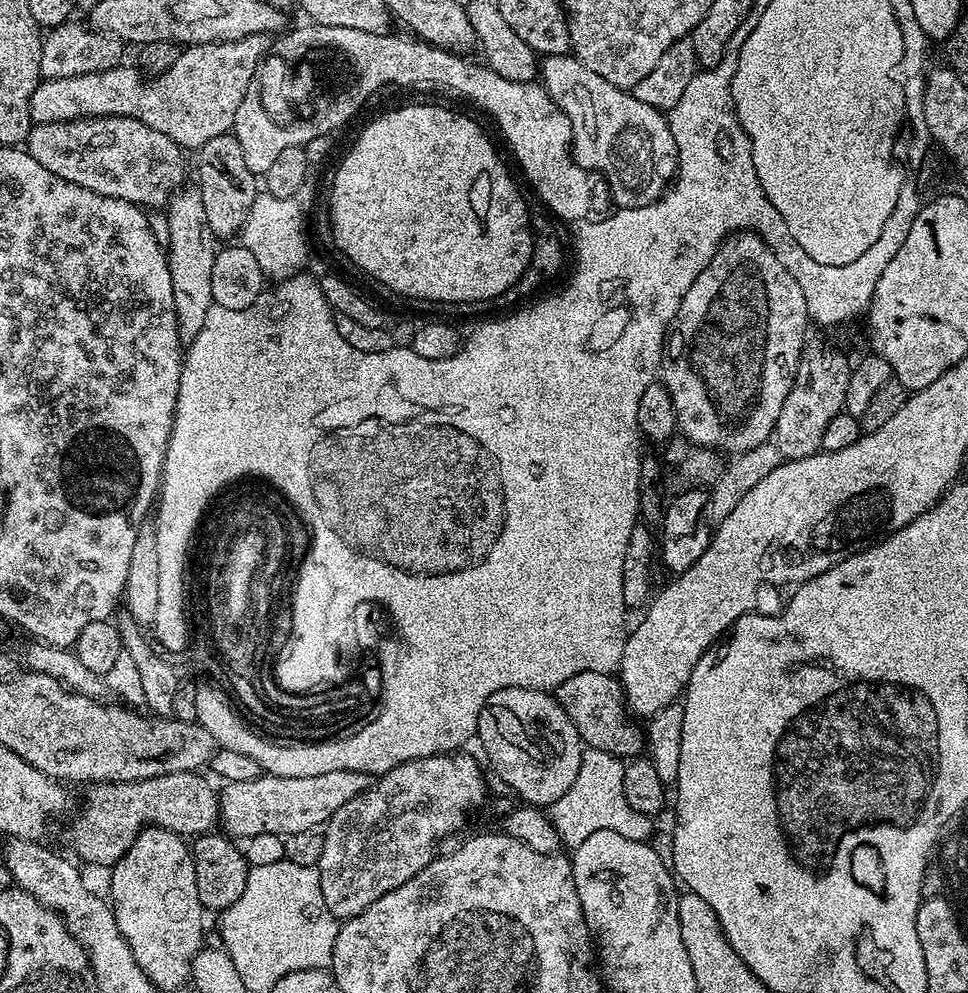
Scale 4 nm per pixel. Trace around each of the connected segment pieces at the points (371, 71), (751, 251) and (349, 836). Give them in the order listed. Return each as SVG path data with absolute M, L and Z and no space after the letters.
M309 23L307 27L293 27L271 41L268 55L254 70L254 78L246 90L246 98L242 98L242 106L238 106L232 132L238 138L238 146L242 146L242 154L246 157L246 166L252 172L262 174L270 170L270 166L278 159L278 154L282 154L282 150L290 150L290 146L302 146L310 142L310 138L335 133L335 128L342 127L379 88L384 88L387 84L437 84L438 87L477 104L500 127L513 158L520 163L525 178L532 183L541 202L553 212L553 217L561 216L564 220L580 222L589 215L587 212L592 208L592 184L588 181L589 173L572 159L570 118L566 118L564 111L548 97L547 90L539 83L502 78L501 74L496 74L484 62L471 64L455 51L436 48L433 44L426 44L407 35L392 36L388 32L370 34L366 30L313 23Z
M734 232L720 243L720 248L710 258L706 270L694 278L690 290L686 290L686 298L682 298L682 306L678 306L678 314L668 323L668 332L664 335L662 353L662 383L670 390L670 398L676 411L676 426L679 435L692 441L698 448L714 448L721 454L735 454L754 450L754 446L762 446L772 440L772 432L776 429L778 414L782 414L782 402L786 402L786 394L790 394L792 383L796 377L796 365L805 351L804 331L810 328L806 298L802 294L802 286L794 282L790 270L778 262L778 258L768 249L768 245L755 232Z
M443 754L441 756L426 756L424 758L414 758L405 764L396 763L393 768L387 769L383 773L384 776L380 781L369 783L368 789L362 794L358 794L358 798L350 798L350 802L346 802L346 806L342 806L342 810L338 810L330 819L324 832L324 845L320 848L320 862L318 869L321 876L321 886L323 897L326 900L326 906L330 908L330 913L336 916L340 922L354 918L358 914L362 914L366 910L366 906L370 906L374 902L378 902L378 898L382 898L382 894L390 894L390 890L398 890L398 886L402 886L402 882L410 882L410 878L414 878L414 874L418 874L418 870L422 870L436 859L440 840L444 840L447 836L452 836L464 823L468 820L471 812L476 812L484 804L484 799L488 796L488 784L484 781L484 772L481 761L476 760L465 754Z

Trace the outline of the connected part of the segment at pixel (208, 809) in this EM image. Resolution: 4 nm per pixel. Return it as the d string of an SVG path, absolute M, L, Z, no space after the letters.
M175 772L125 784L92 784L80 813L64 832L69 846L76 851L75 859L88 864L114 865L146 826L169 828L185 838L211 833L220 819L220 798L217 789L208 785L209 777L200 775L204 774Z

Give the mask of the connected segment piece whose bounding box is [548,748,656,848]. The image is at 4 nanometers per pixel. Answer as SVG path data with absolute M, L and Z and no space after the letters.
M585 749L581 753L578 777L562 798L549 807L548 813L559 832L563 845L575 848L600 830L613 830L634 841L649 841L655 833L655 821L639 814L626 800L622 787L625 763L608 751Z

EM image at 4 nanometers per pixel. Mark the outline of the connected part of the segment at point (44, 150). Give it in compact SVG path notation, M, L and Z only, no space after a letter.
M89 116L87 120L33 124L28 131L26 151L34 158L34 162L46 166L50 174L66 178L66 182L74 182L106 198L118 198L131 204L138 204L145 210L163 209L184 184L182 182L185 153L180 145L166 138L166 134L160 133L159 130L146 126L146 122L138 122L125 116Z

